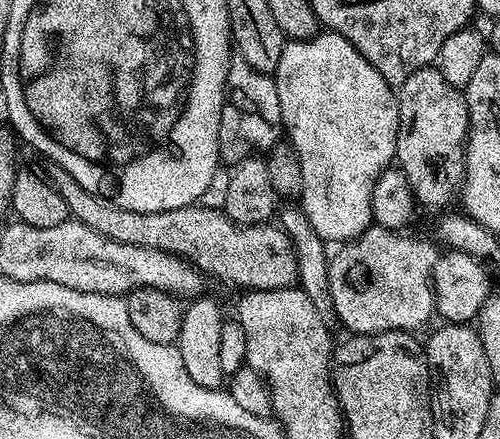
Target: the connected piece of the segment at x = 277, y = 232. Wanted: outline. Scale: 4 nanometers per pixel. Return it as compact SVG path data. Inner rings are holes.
M50 164L47 177L69 208L69 217L83 222L91 231L107 235L119 243L151 247L183 257L204 274L222 277L243 285L243 289L292 289L298 284L297 248L276 224L235 225L220 209L208 209L194 203L171 211L127 211L102 197L96 197L63 167Z

